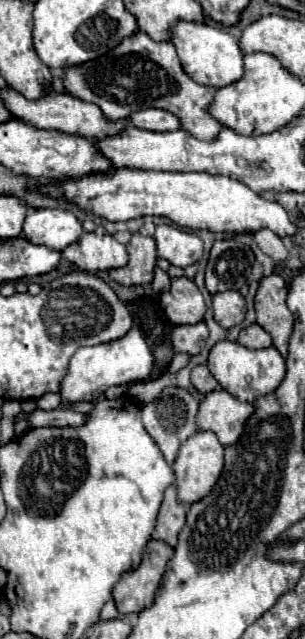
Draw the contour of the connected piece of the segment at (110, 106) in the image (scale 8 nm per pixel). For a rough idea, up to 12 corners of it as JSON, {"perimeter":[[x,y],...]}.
{"perimeter":[[142,31],[78,67],[72,97],[110,121],[140,109],[174,113],[212,141],[216,89],[182,71],[170,41]]}

